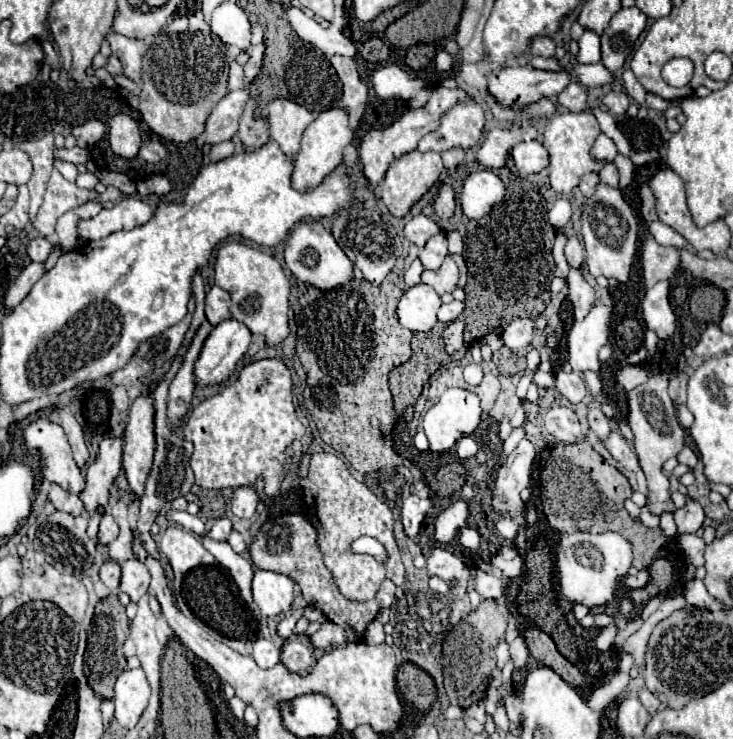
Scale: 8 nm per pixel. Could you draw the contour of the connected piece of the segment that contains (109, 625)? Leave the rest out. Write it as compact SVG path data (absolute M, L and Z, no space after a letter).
M116 594L108 596L96 604L92 628L88 632L88 646L86 646L86 654L84 654L84 674L86 674L88 684L94 690L94 694L102 700L112 700L116 676L120 672L124 672L124 668L126 668L126 658L122 652L122 646L128 638L128 628L130 628L130 622L128 622L124 606L118 602Z

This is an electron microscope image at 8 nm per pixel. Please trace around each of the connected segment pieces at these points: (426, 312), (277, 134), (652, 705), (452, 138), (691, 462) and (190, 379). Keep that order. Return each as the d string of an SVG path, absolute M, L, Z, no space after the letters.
M418 284L410 288L398 304L400 324L412 332L428 332L438 322L436 312L440 306L442 300L436 290L428 284Z
M274 100L266 106L266 120L270 140L280 144L286 156L296 156L300 150L300 138L314 116L292 100Z
M642 690L642 692L640 692L640 702L646 706L646 710L648 710L650 714L654 714L654 712L660 708L658 698L656 698L650 690Z
M466 100L464 104L456 104L456 108L444 114L440 120L440 128L428 132L420 142L418 150L428 152L444 152L452 146L462 146L464 150L478 146L484 128L484 112L476 100Z
M686 446L677 455L677 460L680 464L685 464L694 469L699 462L699 457L693 450Z
M204 322L196 330L196 336L192 338L192 342L188 346L188 352L182 358L180 370L174 376L172 384L170 384L170 394L168 394L168 420L172 422L172 428L176 428L178 426L178 420L188 414L188 406L190 406L190 400L192 400L192 392L196 388L196 384L194 384L194 362L200 356L200 348L202 348L206 336L210 334L210 328L212 326L208 322Z

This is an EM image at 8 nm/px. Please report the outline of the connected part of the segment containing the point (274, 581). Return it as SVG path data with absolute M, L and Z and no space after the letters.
M254 570L252 594L254 602L266 618L276 618L292 608L294 602L294 580L268 570Z

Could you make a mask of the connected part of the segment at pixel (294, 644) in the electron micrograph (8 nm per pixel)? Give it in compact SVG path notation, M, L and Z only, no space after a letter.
M292 634L284 642L284 652L282 652L282 664L286 664L288 670L306 676L312 672L316 666L316 658L312 652L312 644L306 634Z

